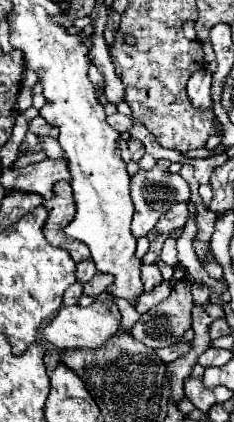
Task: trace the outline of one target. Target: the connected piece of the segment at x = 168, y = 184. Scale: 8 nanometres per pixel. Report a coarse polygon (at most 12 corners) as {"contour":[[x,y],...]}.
{"contour":[[169,161],[131,175],[133,235],[147,235],[191,191]]}

